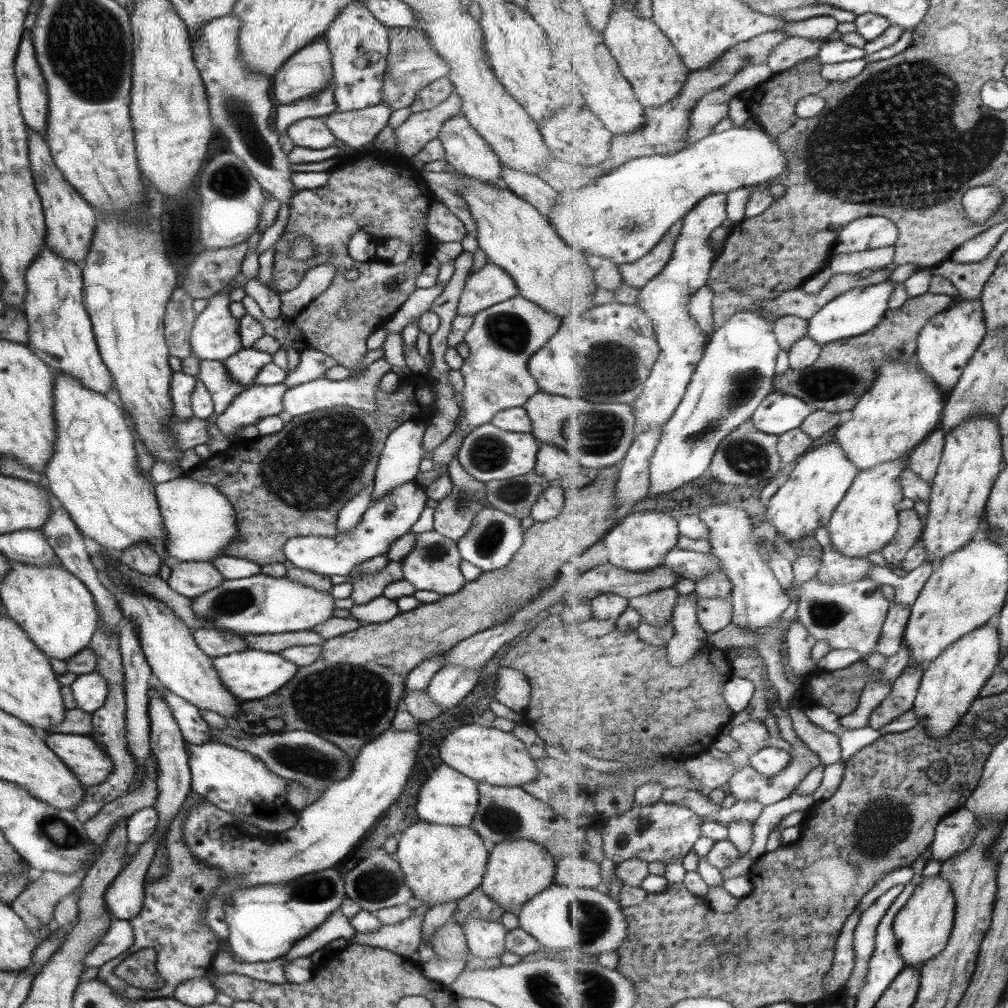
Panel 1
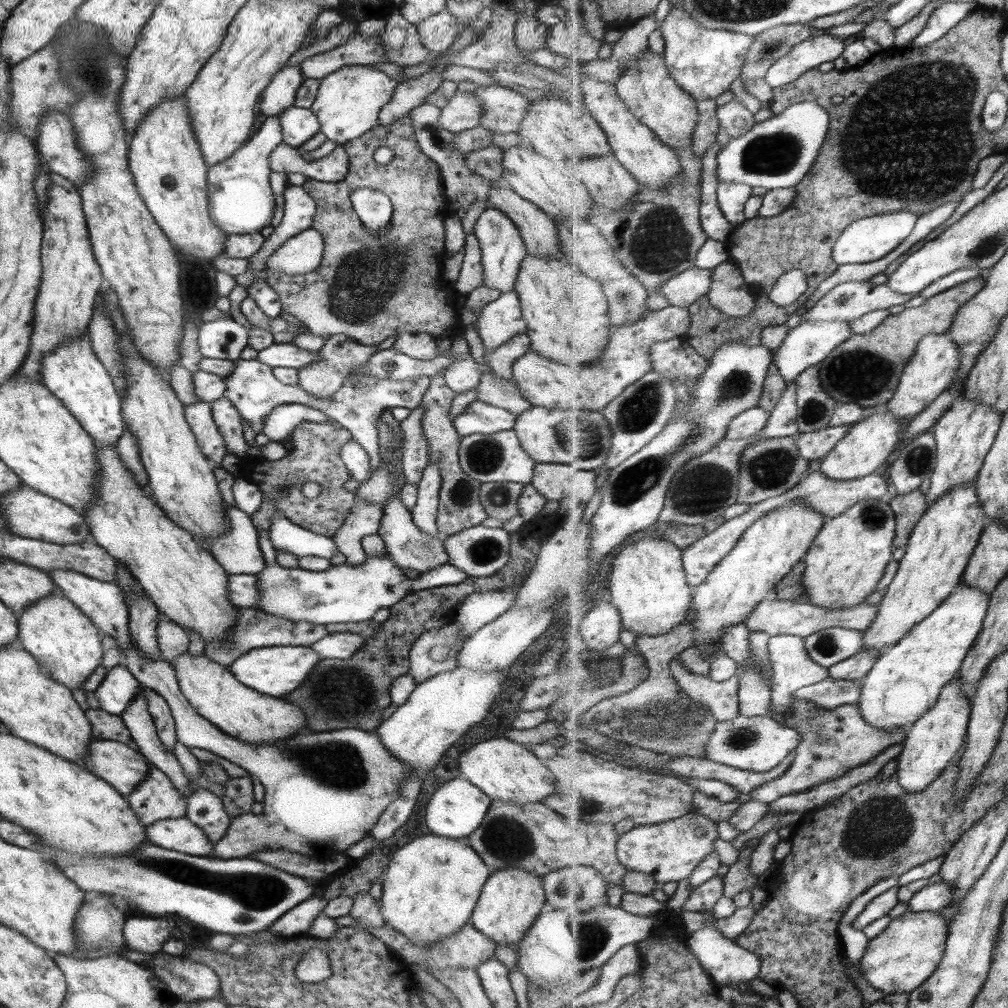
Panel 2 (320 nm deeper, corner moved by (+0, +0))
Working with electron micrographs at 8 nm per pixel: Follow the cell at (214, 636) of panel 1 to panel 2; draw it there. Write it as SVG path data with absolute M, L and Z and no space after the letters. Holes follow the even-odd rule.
M160 617L155 627L155 643L160 658L171 663L176 656L186 652L189 646L188 634L178 625Z

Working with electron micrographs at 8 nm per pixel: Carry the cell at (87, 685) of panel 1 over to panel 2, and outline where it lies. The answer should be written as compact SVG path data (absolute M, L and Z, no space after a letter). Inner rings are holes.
M115 666L107 670L105 679L93 693L99 702L99 709L117 716L131 704L140 689L137 680L124 666Z

